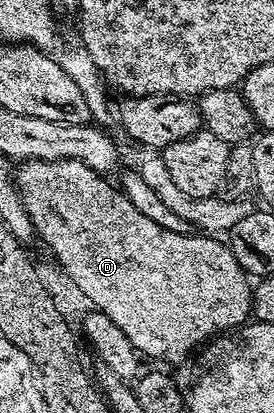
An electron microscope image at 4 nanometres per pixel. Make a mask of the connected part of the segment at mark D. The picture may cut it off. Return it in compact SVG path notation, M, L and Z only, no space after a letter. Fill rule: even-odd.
M23 161L16 169L16 184L22 195L22 205L28 211L28 215L34 224L34 232L37 240L43 241L50 248L52 256L58 260L58 265L70 276L70 281L91 301L93 308L99 313L108 315L128 340L132 347L143 358L155 357L158 361L182 361L190 352L206 344L207 341L229 331L238 328L239 325L247 324L250 312L250 294L252 292L252 281L246 272L236 263L236 255L232 255L229 244L222 245L217 236L195 235L190 233L177 233L174 229L161 229L146 213L141 213L124 194L109 185L107 178L98 174L86 165L78 162L50 162L50 161Z

